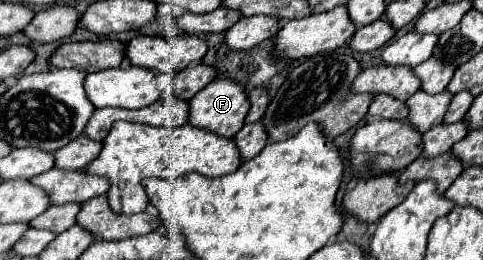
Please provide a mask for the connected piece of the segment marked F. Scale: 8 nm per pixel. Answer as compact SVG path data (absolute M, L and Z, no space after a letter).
M214 80L190 100L188 124L234 138L248 114L248 96L232 80Z

